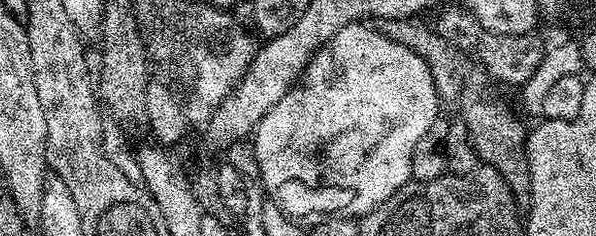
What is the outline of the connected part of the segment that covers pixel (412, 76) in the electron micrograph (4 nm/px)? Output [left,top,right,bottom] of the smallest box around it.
[253,21,440,219]

